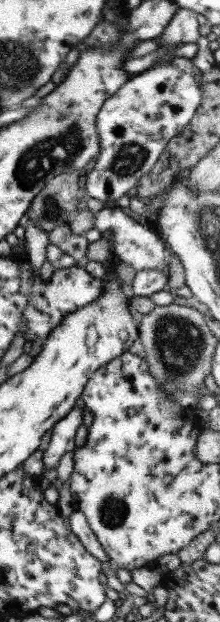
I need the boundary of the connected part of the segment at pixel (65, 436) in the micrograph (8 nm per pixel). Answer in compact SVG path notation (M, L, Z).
M72 407L54 426L50 429L50 440L48 447L40 452L43 462L43 470L56 468L57 461L64 454L75 448L74 432L82 424L82 409Z

